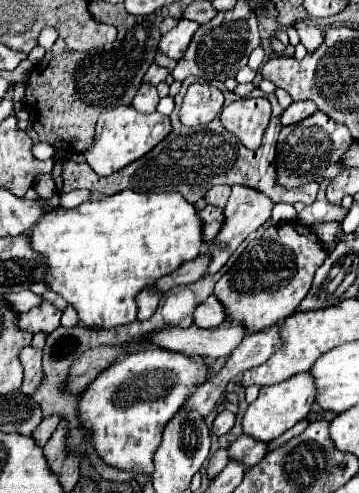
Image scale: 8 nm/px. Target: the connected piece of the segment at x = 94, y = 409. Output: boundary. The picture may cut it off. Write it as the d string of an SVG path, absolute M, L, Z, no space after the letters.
M161 347L141 349L141 353L131 353L129 357L121 357L121 361L115 361L83 391L79 401L79 419L85 427L93 429L93 445L105 463L135 473L153 473L153 455L161 445L165 425L177 415L177 411L187 403L191 393L205 381L207 375L209 365L203 357L193 359L189 355L167 351Z

